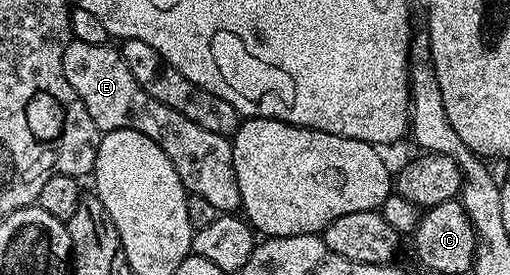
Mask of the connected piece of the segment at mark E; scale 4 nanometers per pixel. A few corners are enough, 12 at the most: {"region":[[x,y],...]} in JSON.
{"region":[[111,43],[62,74],[101,133],[162,146],[185,192],[240,208],[231,139],[150,98]]}

